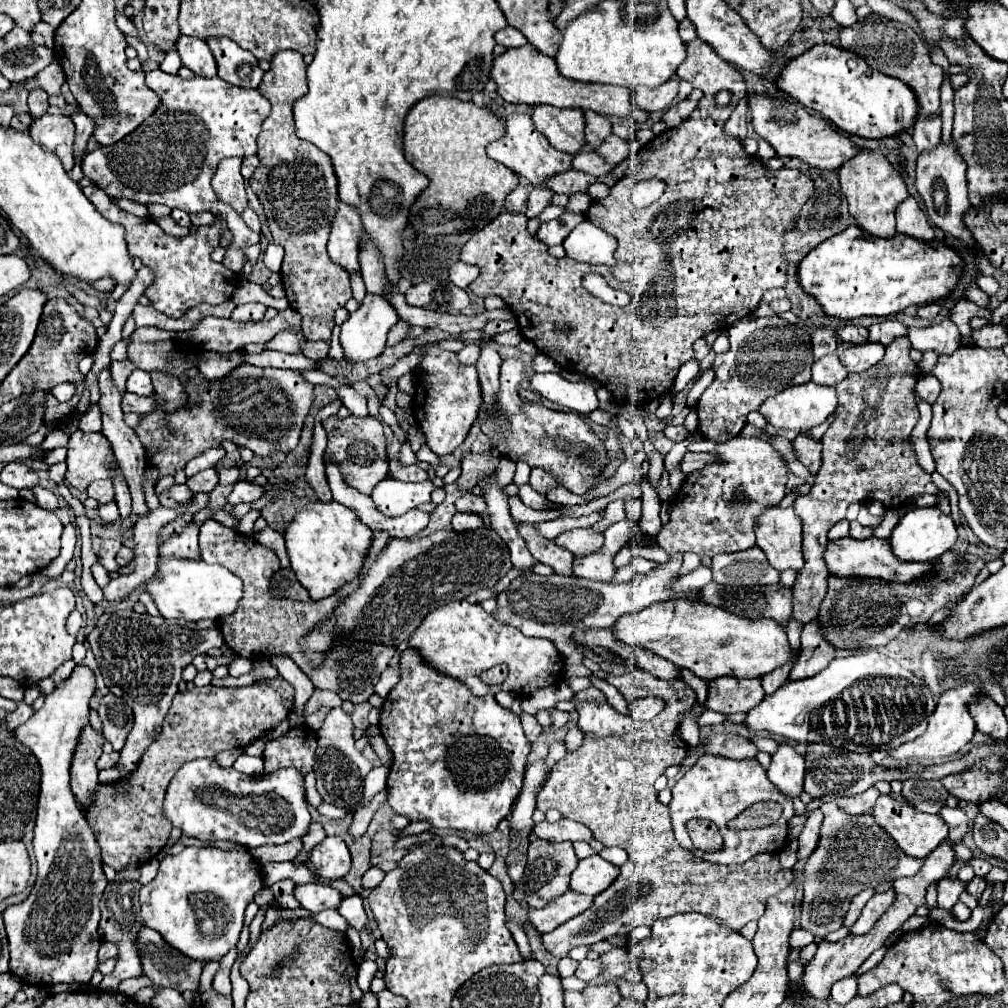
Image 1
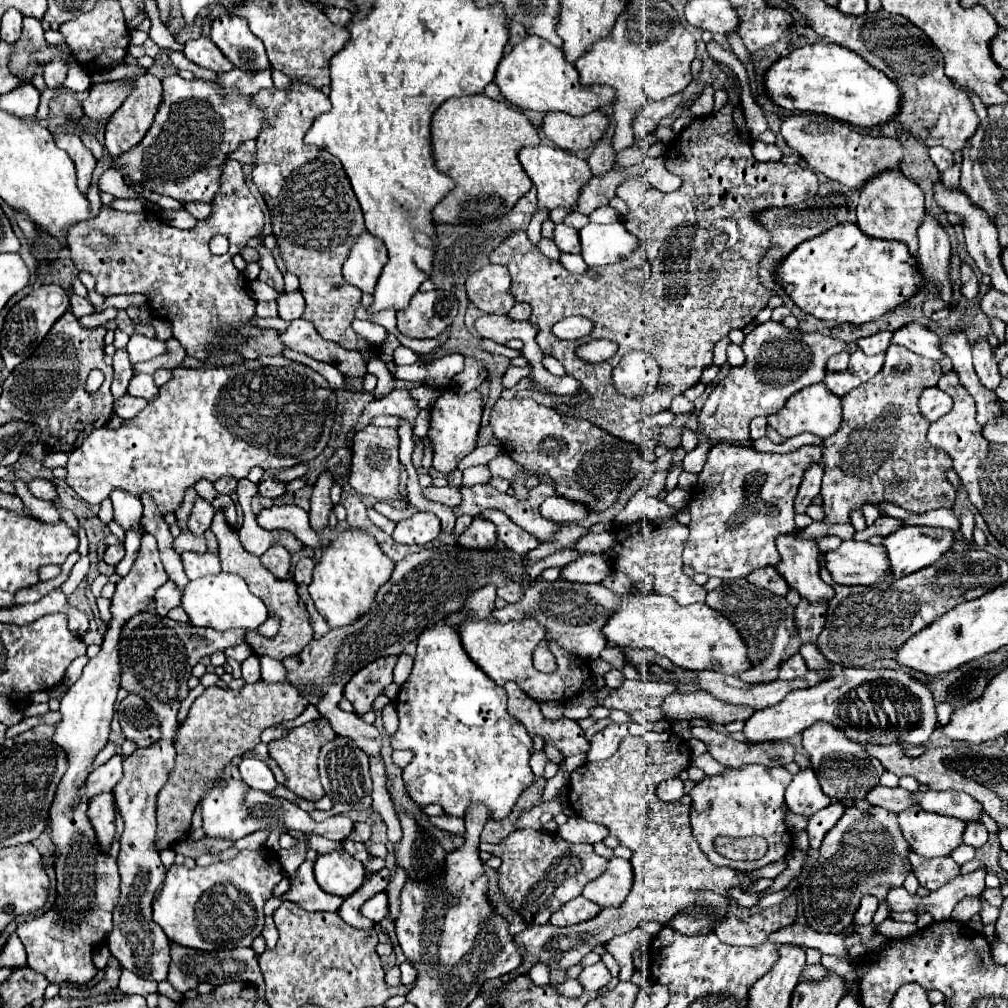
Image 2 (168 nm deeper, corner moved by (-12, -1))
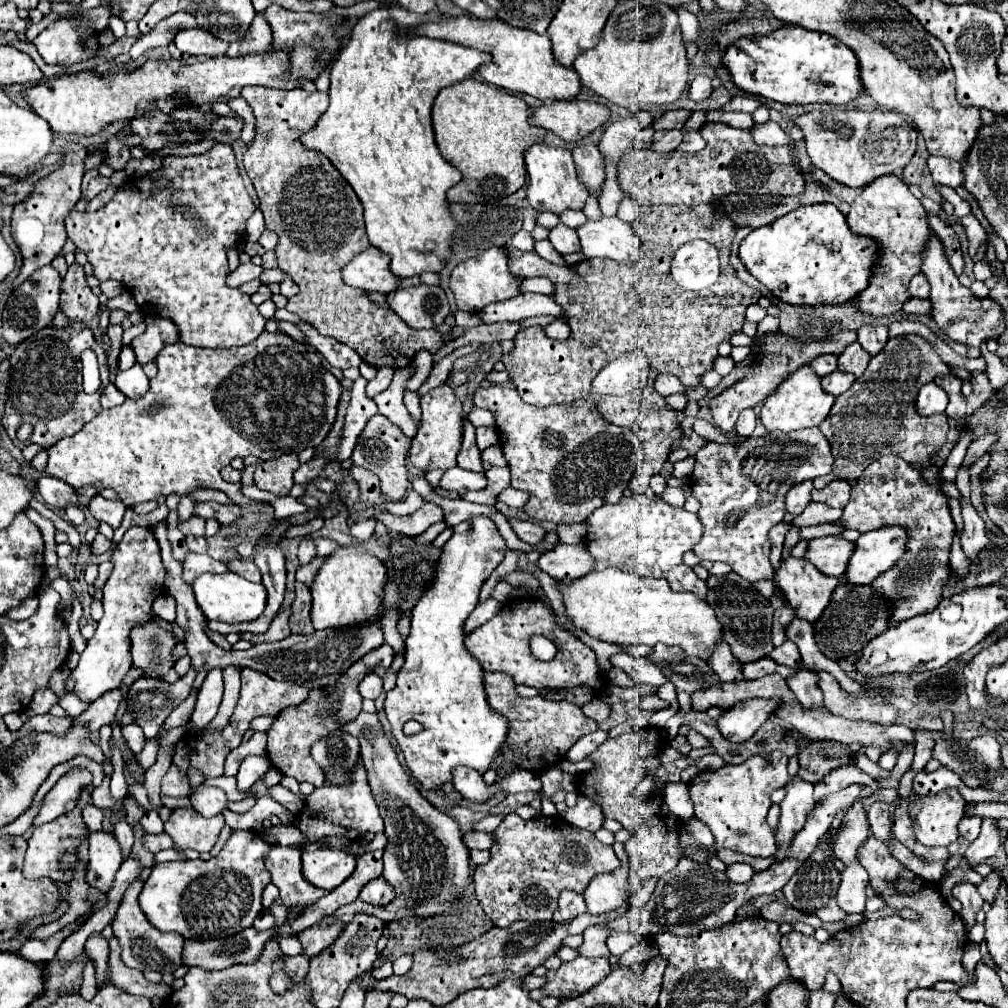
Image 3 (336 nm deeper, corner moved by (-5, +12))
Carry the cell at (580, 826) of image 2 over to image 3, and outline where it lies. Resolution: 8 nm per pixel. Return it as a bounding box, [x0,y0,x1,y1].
[561,795,605,831]

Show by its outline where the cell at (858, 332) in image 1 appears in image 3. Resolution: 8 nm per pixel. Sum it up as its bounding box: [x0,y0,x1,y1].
[857,325,887,355]

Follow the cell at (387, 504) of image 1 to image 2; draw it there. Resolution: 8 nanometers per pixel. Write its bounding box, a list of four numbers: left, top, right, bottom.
[424,486,460,506]

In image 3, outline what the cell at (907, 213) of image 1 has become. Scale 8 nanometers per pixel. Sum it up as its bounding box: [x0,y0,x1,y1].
[921,231,1005,347]

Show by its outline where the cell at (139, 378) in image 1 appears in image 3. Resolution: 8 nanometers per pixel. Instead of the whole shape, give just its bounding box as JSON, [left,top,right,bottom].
[115,363,149,399]

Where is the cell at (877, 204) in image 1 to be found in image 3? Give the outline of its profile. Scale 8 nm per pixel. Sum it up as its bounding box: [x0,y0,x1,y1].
[847,173,929,315]

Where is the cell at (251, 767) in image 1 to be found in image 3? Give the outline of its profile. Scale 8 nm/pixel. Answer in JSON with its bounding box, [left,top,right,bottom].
[237,755,267,791]

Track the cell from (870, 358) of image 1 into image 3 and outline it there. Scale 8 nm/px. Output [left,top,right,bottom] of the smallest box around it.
[839,343,871,377]

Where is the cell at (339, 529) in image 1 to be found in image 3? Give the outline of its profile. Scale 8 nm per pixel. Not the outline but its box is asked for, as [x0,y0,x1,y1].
[311,543,387,629]

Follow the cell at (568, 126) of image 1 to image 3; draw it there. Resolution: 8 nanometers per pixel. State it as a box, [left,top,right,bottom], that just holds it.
[529,101,609,141]

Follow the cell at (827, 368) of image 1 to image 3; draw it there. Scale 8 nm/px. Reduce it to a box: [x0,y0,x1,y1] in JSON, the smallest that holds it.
[821,371,855,395]

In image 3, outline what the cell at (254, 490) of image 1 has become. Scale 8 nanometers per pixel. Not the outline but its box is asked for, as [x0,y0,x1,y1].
[255,455,297,495]

